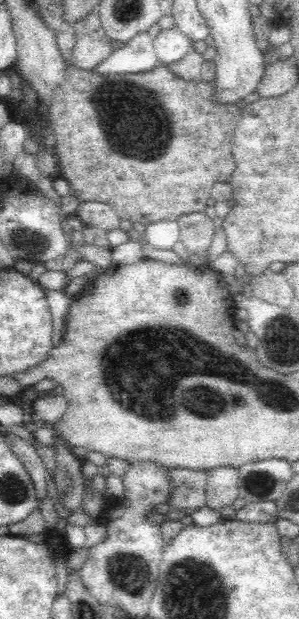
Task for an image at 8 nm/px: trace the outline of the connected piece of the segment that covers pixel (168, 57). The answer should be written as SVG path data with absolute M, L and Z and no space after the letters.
M176 27L162 29L153 39L153 44L159 63L165 67L181 60L193 47L193 42Z

